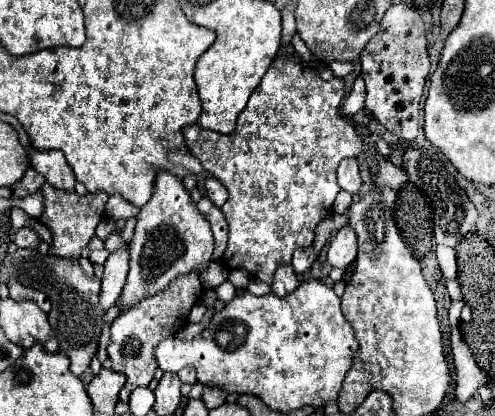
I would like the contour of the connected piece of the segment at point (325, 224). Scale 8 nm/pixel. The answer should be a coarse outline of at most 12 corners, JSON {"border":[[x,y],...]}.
{"border":[[348,212],[332,214],[316,226],[314,250],[348,222]]}

